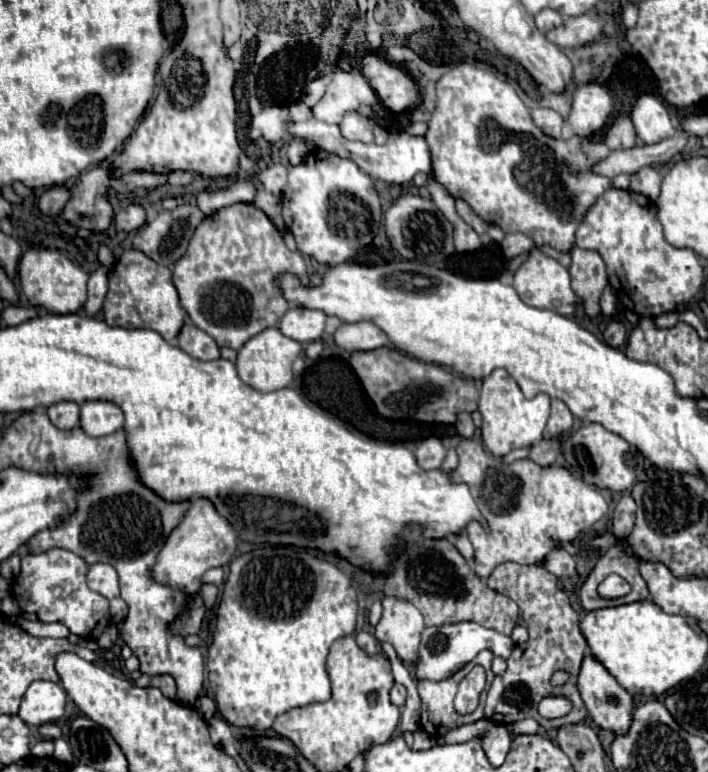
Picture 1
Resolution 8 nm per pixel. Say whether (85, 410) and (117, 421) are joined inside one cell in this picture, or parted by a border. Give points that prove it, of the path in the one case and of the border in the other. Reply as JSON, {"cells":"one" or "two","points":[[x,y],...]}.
{"cells":"one","points":[[94,426]]}

